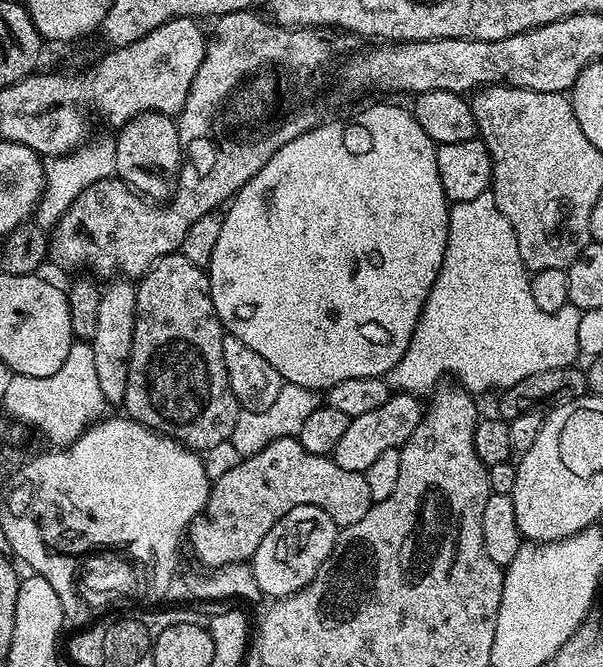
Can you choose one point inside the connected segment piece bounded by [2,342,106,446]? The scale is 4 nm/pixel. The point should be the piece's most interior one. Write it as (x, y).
(62, 406)

